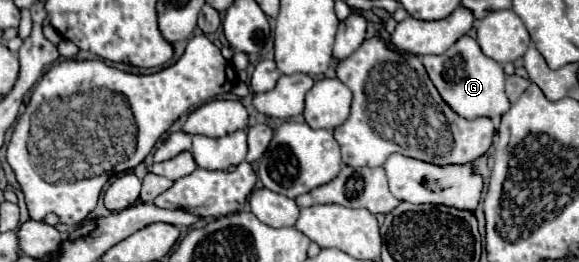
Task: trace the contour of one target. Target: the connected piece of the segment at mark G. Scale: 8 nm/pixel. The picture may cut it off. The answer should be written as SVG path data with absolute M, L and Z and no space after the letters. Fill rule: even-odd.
M463 35L457 43L453 43L445 53L441 55L423 55L421 57L433 85L439 89L443 101L455 109L461 117L475 119L475 117L491 117L499 119L511 103L505 95L505 73L503 67L497 61L491 61L483 51L479 49L479 43Z

